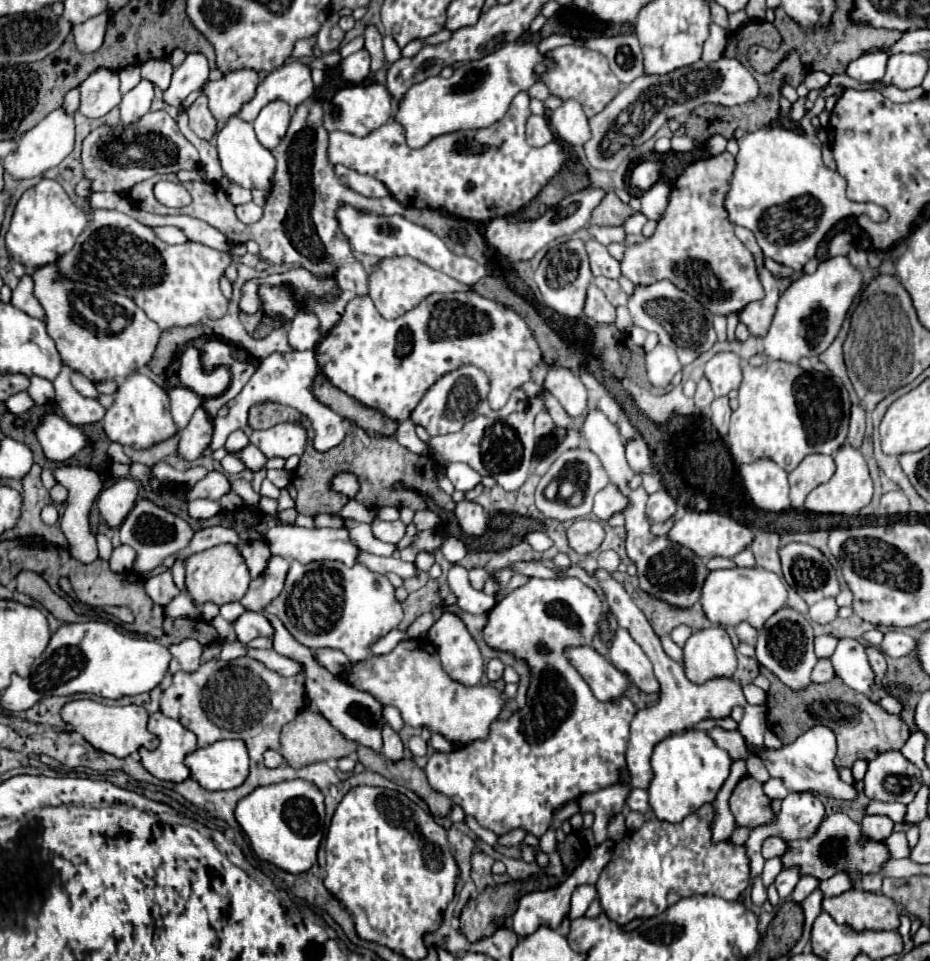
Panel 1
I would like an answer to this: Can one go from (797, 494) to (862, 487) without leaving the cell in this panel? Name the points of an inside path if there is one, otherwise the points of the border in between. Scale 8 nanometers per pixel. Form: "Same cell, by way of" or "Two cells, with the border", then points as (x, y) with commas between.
Two cells, with the border (803, 509), (807, 495), (815, 487), (829, 481), (835, 474), (836, 465), (833, 456)

